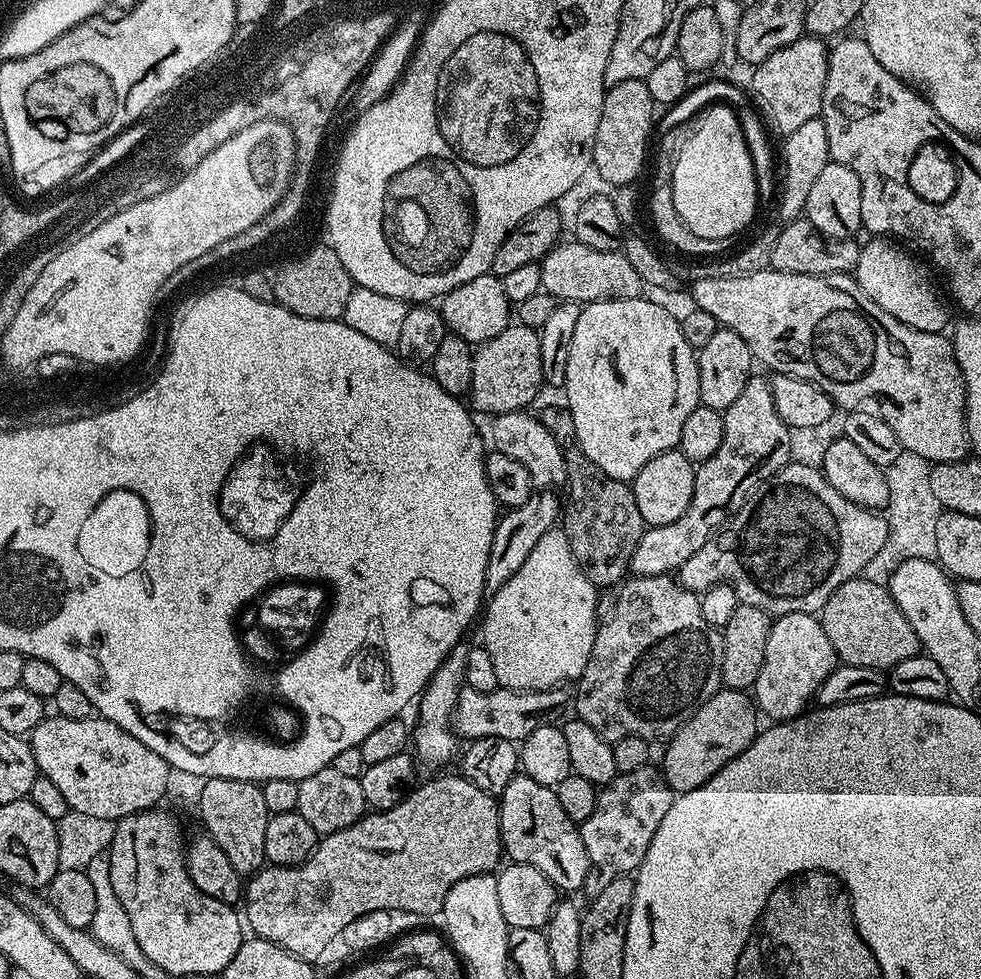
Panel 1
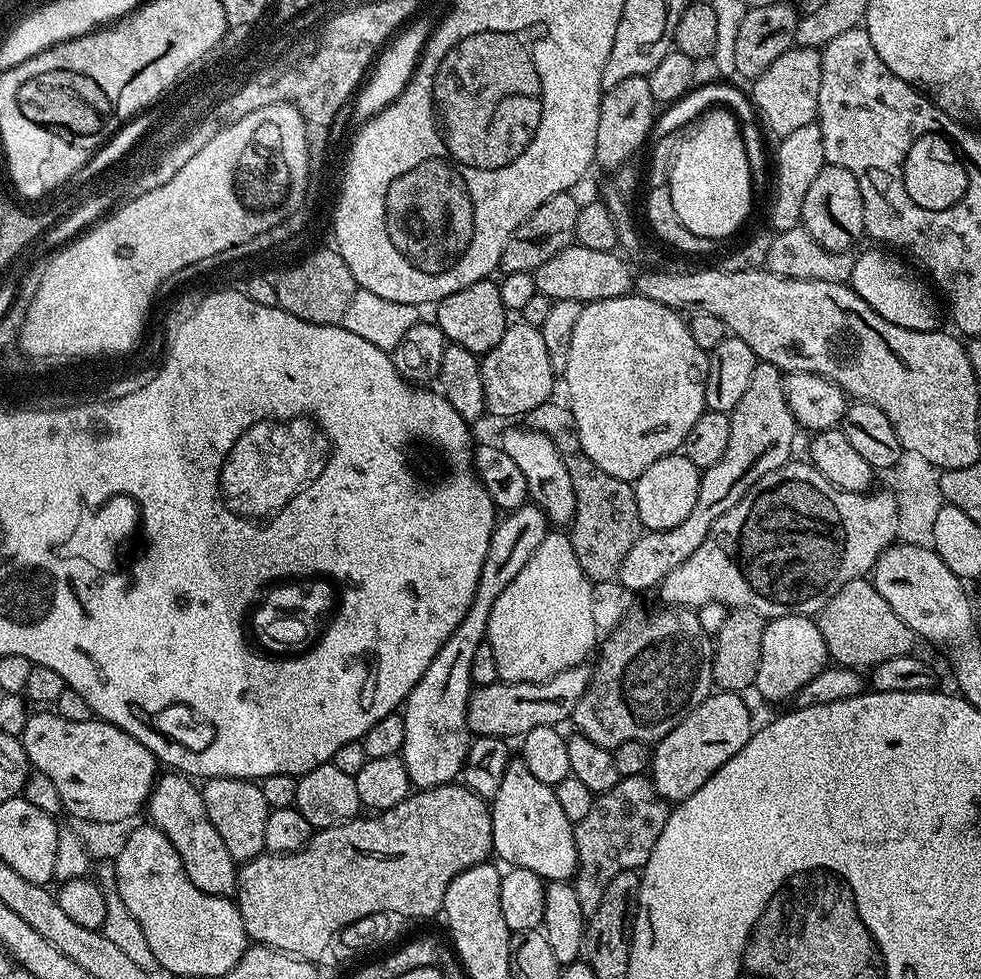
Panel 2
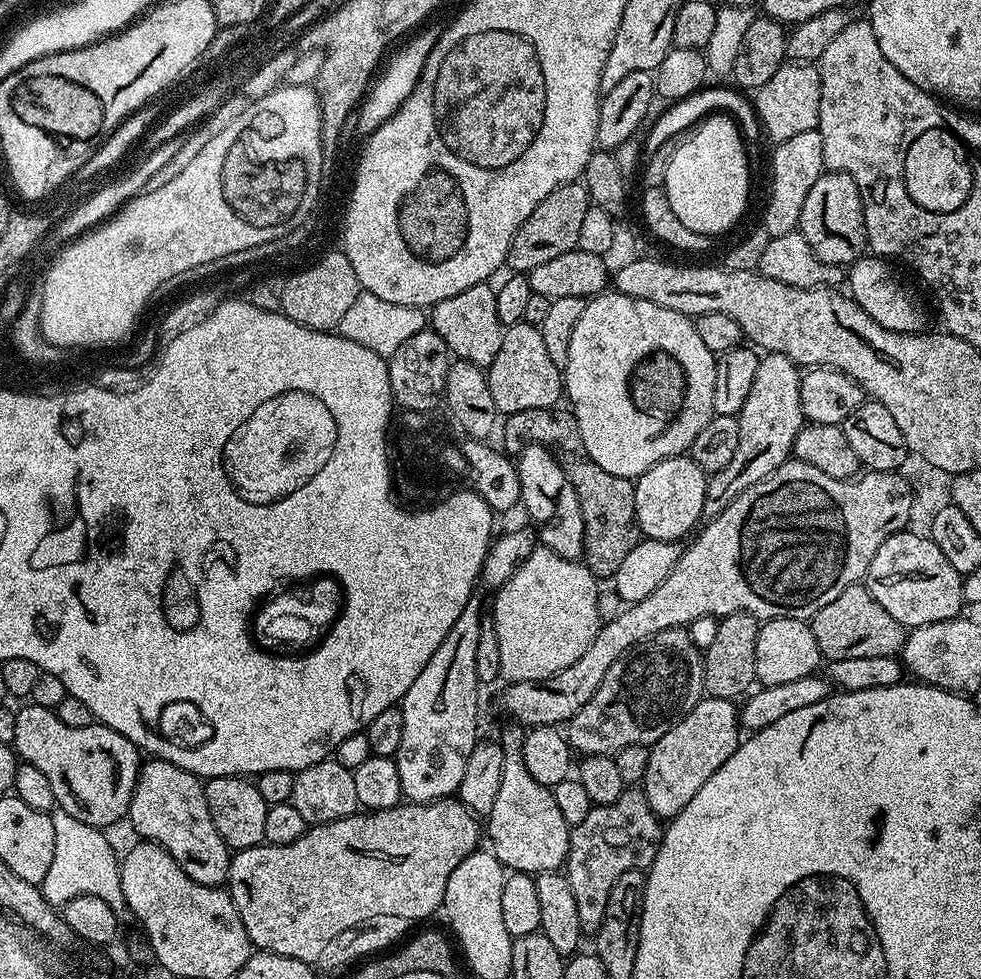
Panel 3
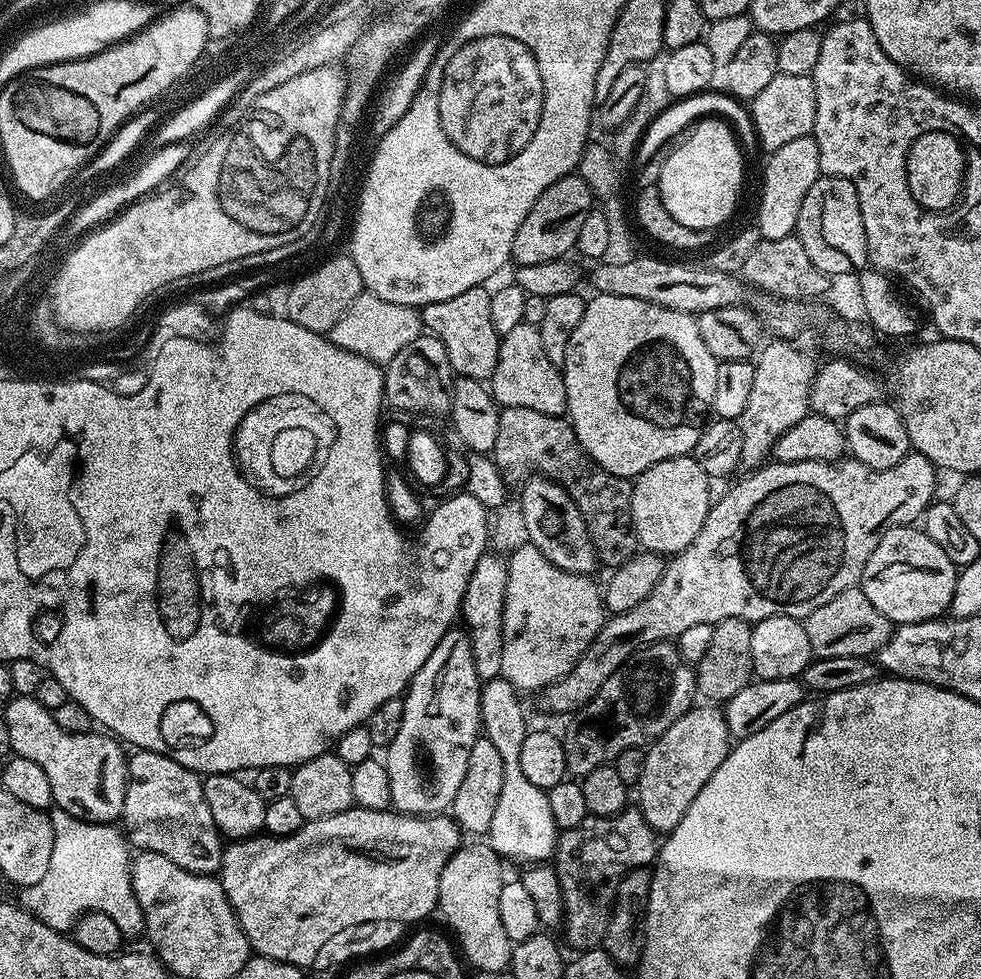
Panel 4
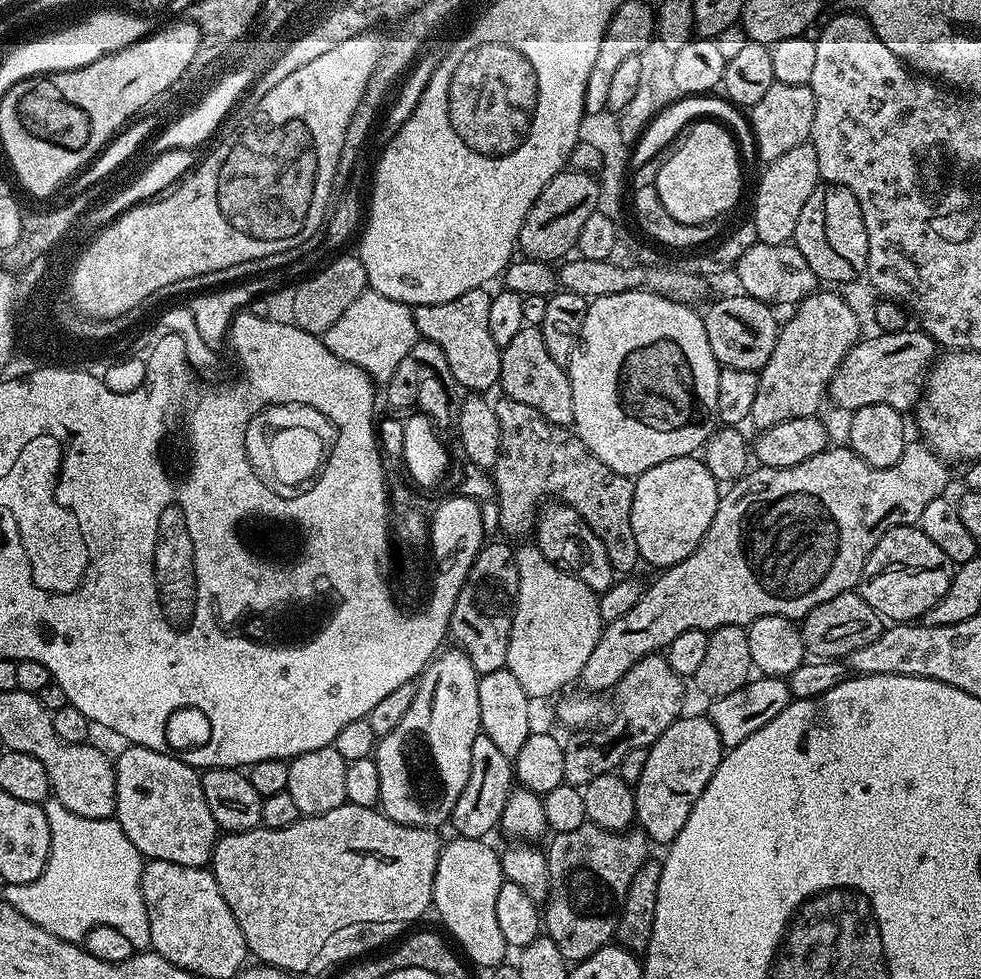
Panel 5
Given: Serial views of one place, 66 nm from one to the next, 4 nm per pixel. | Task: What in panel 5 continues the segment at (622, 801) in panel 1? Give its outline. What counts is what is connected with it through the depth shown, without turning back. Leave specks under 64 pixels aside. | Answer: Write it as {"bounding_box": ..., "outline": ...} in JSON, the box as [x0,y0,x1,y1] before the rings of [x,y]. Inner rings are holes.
{"bounding_box":[542,822,650,962],"outline":[[[591,822],[578,826],[578,830],[557,832],[551,839],[546,847],[550,886],[548,898],[542,905],[542,928],[554,946],[558,946],[565,962],[579,962],[590,958],[594,950],[602,950],[602,946],[613,943],[622,906],[626,902],[626,890],[630,890],[634,874],[638,874],[644,861],[649,859],[650,841],[640,830],[611,832]]]}

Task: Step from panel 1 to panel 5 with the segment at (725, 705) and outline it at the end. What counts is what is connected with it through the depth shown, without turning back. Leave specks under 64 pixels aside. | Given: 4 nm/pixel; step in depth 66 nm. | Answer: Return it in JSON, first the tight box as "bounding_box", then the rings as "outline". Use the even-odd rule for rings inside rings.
{"bounding_box":[634,715,726,846],"outline":[[[681,715],[648,749],[642,778],[634,785],[636,793],[636,819],[645,836],[653,845],[667,846],[686,826],[694,802],[706,790],[714,770],[718,770],[726,749],[714,730],[711,719],[704,716]]]}

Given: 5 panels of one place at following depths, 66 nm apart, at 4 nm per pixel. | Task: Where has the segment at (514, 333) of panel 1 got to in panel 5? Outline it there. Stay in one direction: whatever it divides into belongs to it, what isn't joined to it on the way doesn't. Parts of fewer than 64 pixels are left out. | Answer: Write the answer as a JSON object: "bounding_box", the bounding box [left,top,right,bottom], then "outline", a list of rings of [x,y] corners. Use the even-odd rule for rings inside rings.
{"bounding_box":[499,326,574,426],"outline":[[[526,326],[514,334],[514,338],[500,354],[499,391],[507,399],[522,402],[522,406],[530,406],[538,410],[553,426],[568,426],[574,418],[574,394],[570,390],[567,371],[554,358],[550,358],[550,350],[546,350],[546,342],[542,342],[539,327]]]}

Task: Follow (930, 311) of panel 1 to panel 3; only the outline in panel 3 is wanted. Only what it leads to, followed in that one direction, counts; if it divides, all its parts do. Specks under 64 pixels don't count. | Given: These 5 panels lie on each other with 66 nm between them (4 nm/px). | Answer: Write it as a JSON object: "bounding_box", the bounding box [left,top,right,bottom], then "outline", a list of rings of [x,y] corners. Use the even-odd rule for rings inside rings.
{"bounding_box":[846,254,929,332],"outline":[[[865,254],[853,262],[846,272],[846,288],[853,300],[886,330],[895,332],[923,332],[929,327],[928,312],[916,292],[896,277],[893,265],[875,254]],[[889,264],[889,265],[888,265]],[[849,288],[849,289],[848,289]]]}

